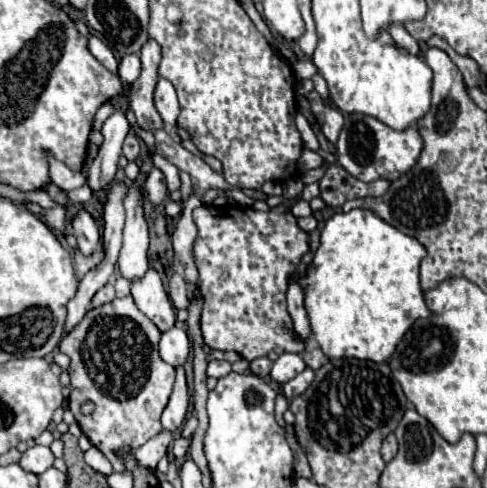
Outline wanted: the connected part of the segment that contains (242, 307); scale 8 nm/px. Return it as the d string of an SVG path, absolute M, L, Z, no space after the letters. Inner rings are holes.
M201 205L193 211L193 219L199 229L195 239L195 265L201 279L201 331L205 343L211 349L237 351L247 361L265 357L269 351L303 353L305 341L293 331L293 321L285 303L289 279L297 271L301 257L309 251L309 235L297 227L297 219L287 213L283 205L271 209L269 213L235 205Z

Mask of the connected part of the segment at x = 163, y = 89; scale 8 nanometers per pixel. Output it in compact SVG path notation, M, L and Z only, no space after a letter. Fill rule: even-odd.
M163 77L159 79L155 89L155 107L167 127L173 127L177 123L177 117L179 117L177 93L175 93L175 87Z

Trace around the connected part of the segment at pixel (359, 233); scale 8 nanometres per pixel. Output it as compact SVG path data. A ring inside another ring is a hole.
M353 209L349 213L335 213L333 217L327 219L325 227L321 229L321 245L313 257L313 261L309 263L307 267L307 277L301 281L301 285L305 287L305 309L307 309L307 315L309 315L309 321L311 321L311 329L313 329L313 335L315 339L319 341L323 353L329 357L329 359L339 359L339 357L355 357L355 359L369 359L369 361L375 361L375 363L383 363L387 361L397 343L403 339L403 335L407 333L407 329L421 317L429 317L429 309L425 305L425 299L423 299L423 291L421 291L421 285L419 285L419 263L421 259L427 255L425 247L415 239L415 237L409 237L405 233L401 233L399 229L395 229L393 225L385 223L381 217L377 217L371 209Z

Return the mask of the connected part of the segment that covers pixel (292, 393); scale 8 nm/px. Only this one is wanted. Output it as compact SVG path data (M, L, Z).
M305 367L303 373L295 375L291 381L287 381L287 383L283 385L283 393L285 393L285 397L287 397L287 399L293 399L293 397L301 395L301 393L311 385L313 377L315 377L315 371L313 371L311 367Z

